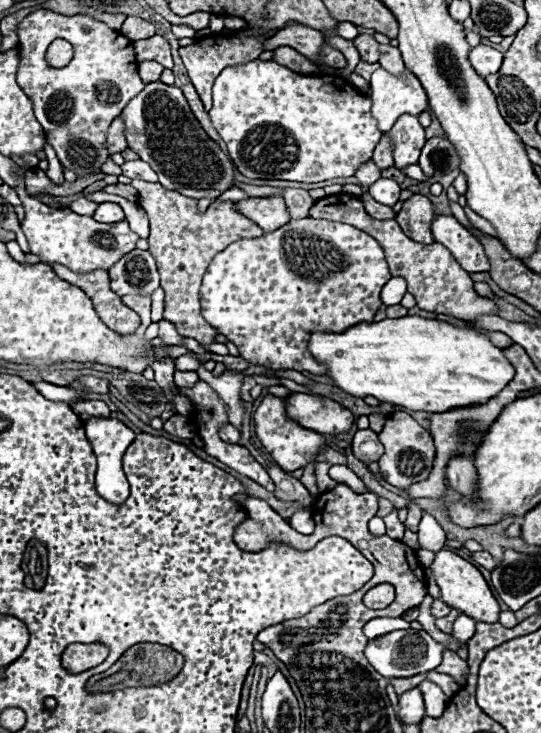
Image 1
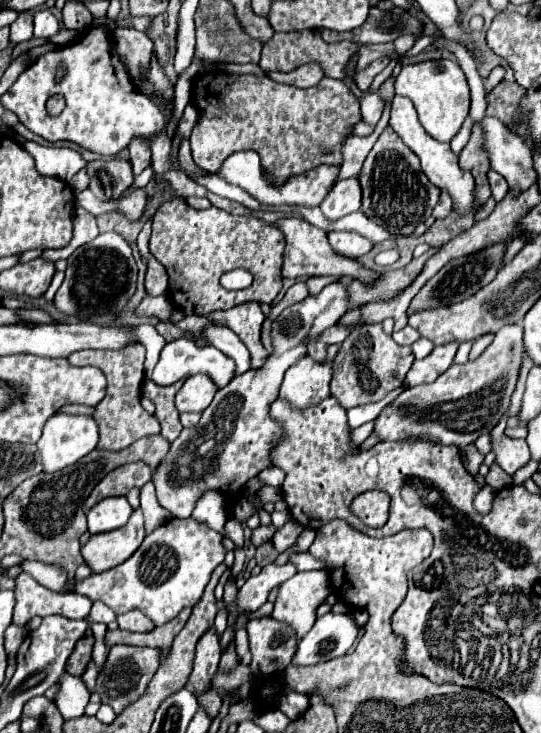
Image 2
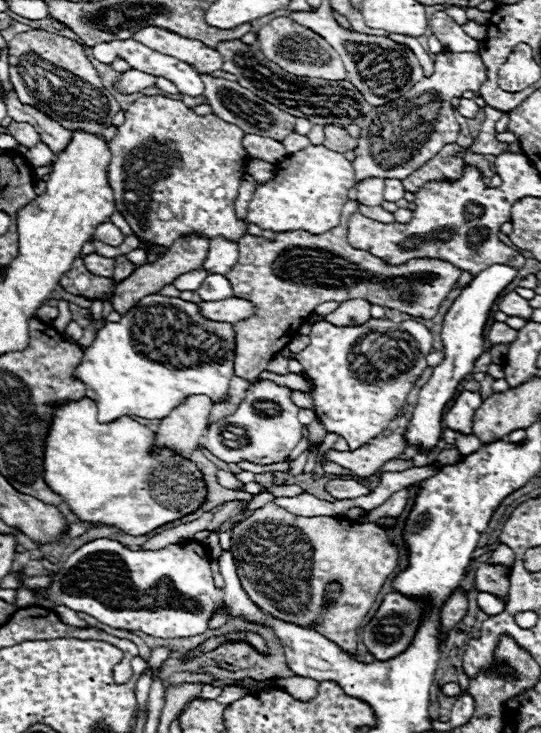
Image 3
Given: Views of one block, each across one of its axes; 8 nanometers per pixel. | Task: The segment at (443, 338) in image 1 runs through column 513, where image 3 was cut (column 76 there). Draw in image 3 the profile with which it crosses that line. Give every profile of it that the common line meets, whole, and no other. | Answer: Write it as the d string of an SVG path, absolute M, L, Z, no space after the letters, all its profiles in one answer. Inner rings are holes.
M160 294L146 296L118 322L106 322L94 342L84 350L82 362L74 370L74 378L86 384L86 394L98 406L98 422L106 424L120 416L140 416L148 420L166 418L190 394L208 394L218 402L234 376L234 330L232 324L212 322L198 314L194 302L168 298Z

